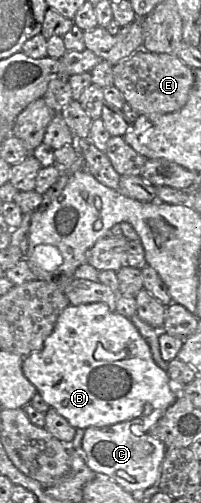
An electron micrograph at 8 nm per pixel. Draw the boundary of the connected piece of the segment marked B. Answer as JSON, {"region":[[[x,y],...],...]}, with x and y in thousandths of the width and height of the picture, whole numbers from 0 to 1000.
{"region":[[[522,602],[343,606],[294,628],[214,692],[129,710],[109,734],[244,811],[378,857],[652,837],[667,863],[741,861],[896,781],[836,742],[771,722],[741,686],[647,634],[547,618]]]}

